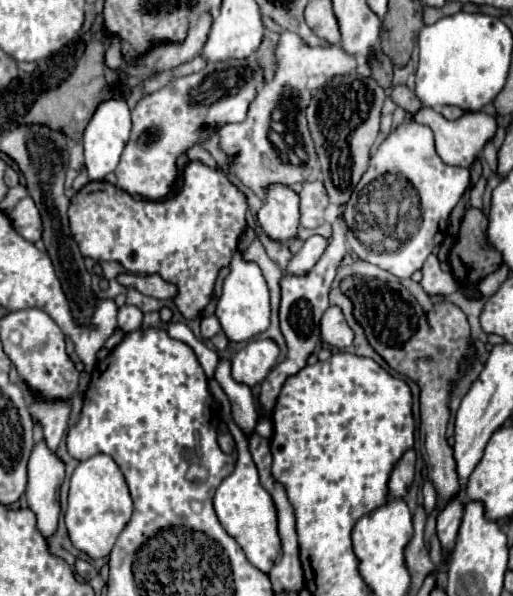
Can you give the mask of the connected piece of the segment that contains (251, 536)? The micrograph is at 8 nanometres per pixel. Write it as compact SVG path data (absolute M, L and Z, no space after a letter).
M214 378L208 380L208 386L210 386L210 392L214 394L214 398L222 406L222 418L228 424L228 428L230 428L234 440L236 440L236 448L238 448L238 462L236 462L234 472L228 478L222 480L222 484L218 486L218 490L214 494L214 510L216 510L216 516L218 516L220 524L224 526L224 530L242 546L246 558L258 570L270 572L270 568L272 568L272 564L278 558L280 548L282 548L282 542L280 542L280 536L278 536L278 520L276 520L274 502L272 502L270 494L262 488L262 484L258 480L256 464L254 464L254 460L252 460L252 456L248 452L246 434L234 424L234 420L230 416L230 404L228 404L226 394L222 392L220 384Z

